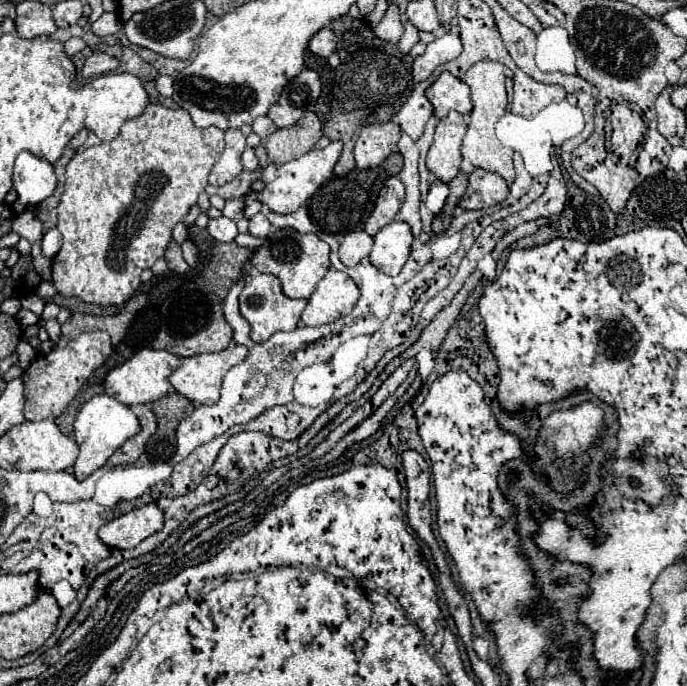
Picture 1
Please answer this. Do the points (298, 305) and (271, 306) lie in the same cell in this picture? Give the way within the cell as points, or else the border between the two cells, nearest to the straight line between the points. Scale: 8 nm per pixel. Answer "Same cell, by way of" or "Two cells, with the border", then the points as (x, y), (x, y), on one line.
Same cell, by way of (285, 310)

